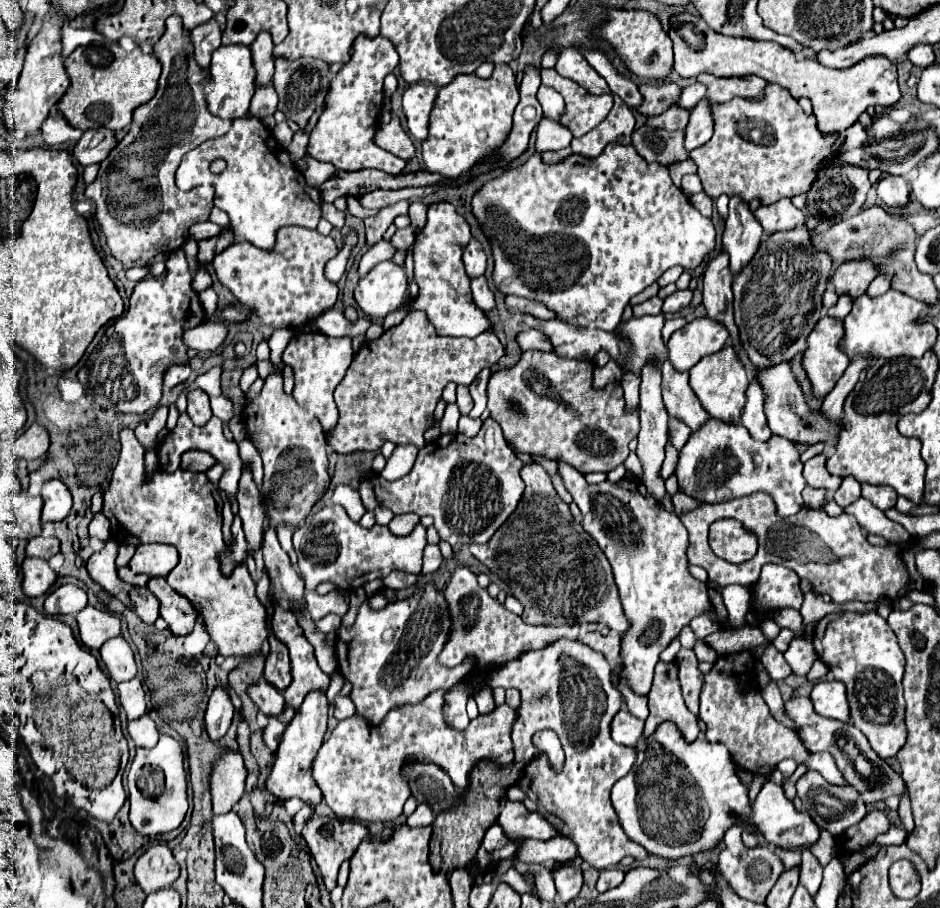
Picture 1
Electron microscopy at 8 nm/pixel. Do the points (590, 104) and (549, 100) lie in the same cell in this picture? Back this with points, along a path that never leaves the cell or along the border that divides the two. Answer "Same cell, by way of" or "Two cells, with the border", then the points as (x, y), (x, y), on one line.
Two cells, with the border (541, 85), (549, 86), (550, 88), (557, 90), (564, 97), (565, 108), (563, 114), (560, 116), (560, 121)

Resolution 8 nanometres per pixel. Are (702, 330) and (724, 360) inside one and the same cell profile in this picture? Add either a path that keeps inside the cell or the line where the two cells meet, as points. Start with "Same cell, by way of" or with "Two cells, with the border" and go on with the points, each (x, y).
Two cells, with the border (689, 371), (704, 356), (719, 352), (730, 342)

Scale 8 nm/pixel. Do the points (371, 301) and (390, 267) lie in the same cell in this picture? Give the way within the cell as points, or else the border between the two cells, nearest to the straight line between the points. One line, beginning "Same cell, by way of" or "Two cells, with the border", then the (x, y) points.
Same cell, by way of (371, 293)

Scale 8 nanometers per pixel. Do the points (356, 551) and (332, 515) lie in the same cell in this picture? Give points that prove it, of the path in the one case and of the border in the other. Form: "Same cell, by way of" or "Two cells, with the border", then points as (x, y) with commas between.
Same cell, by way of (360, 544)

